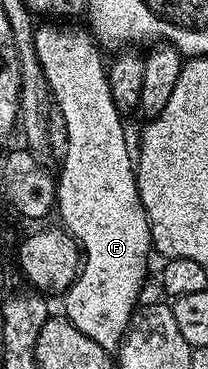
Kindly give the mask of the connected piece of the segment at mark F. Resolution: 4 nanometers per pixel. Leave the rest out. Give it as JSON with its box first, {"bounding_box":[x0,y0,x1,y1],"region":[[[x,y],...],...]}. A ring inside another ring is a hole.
{"bounding_box":[34,21,153,353],"region":[[[44,21],[44,24],[37,26],[34,31],[34,45],[38,53],[38,61],[44,70],[44,76],[48,82],[48,93],[51,102],[60,110],[60,115],[64,118],[64,160],[60,163],[60,171],[58,170],[58,182],[56,185],[56,205],[55,210],[60,211],[59,222],[62,224],[63,230],[67,231],[73,239],[76,240],[81,252],[82,262],[76,280],[68,286],[67,291],[63,292],[64,308],[62,314],[75,327],[82,329],[82,333],[86,333],[86,337],[90,337],[90,341],[98,341],[98,345],[102,345],[102,349],[106,349],[109,353],[115,352],[119,348],[120,343],[124,340],[124,334],[128,332],[128,326],[132,320],[132,313],[136,310],[141,302],[140,290],[144,287],[144,278],[148,275],[148,254],[153,254],[152,234],[150,233],[150,221],[146,217],[146,209],[140,200],[138,193],[138,185],[136,184],[136,164],[134,162],[133,152],[128,152],[128,139],[124,136],[124,123],[122,114],[114,105],[114,97],[110,97],[110,85],[108,84],[108,69],[106,59],[103,59],[101,48],[98,46],[91,30],[80,27],[63,27],[60,21]]]}

